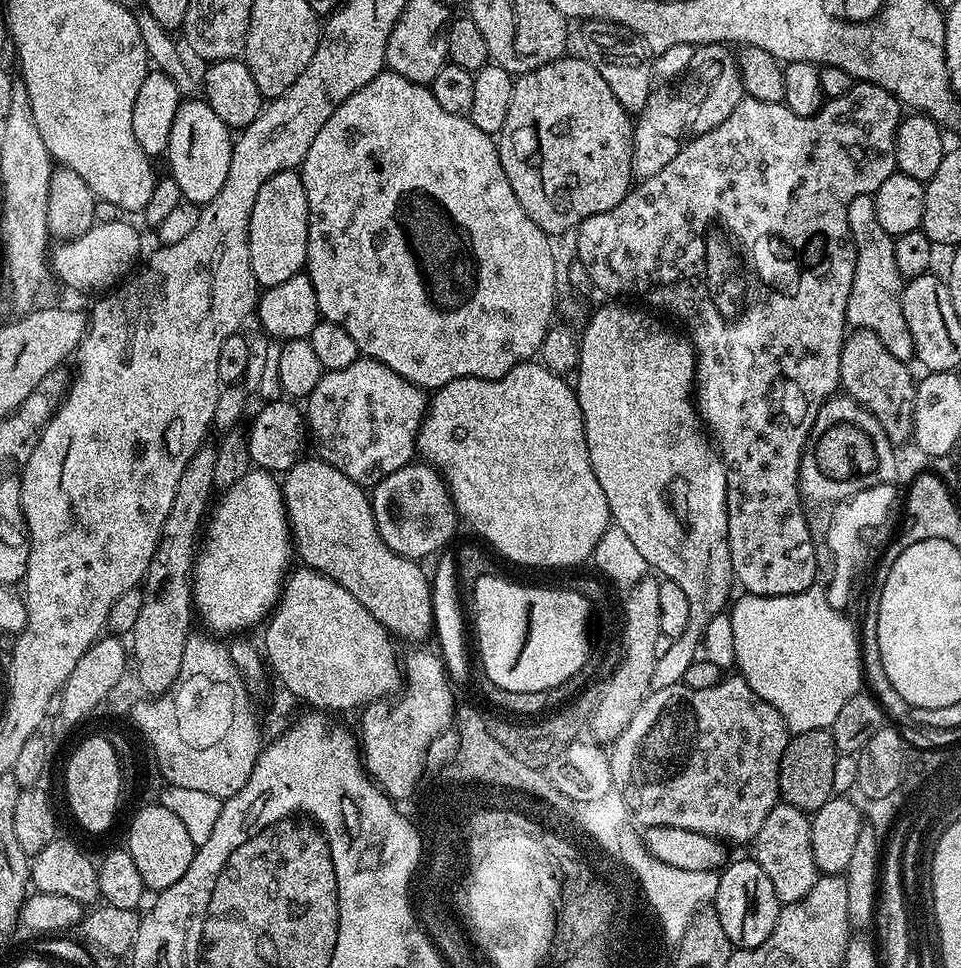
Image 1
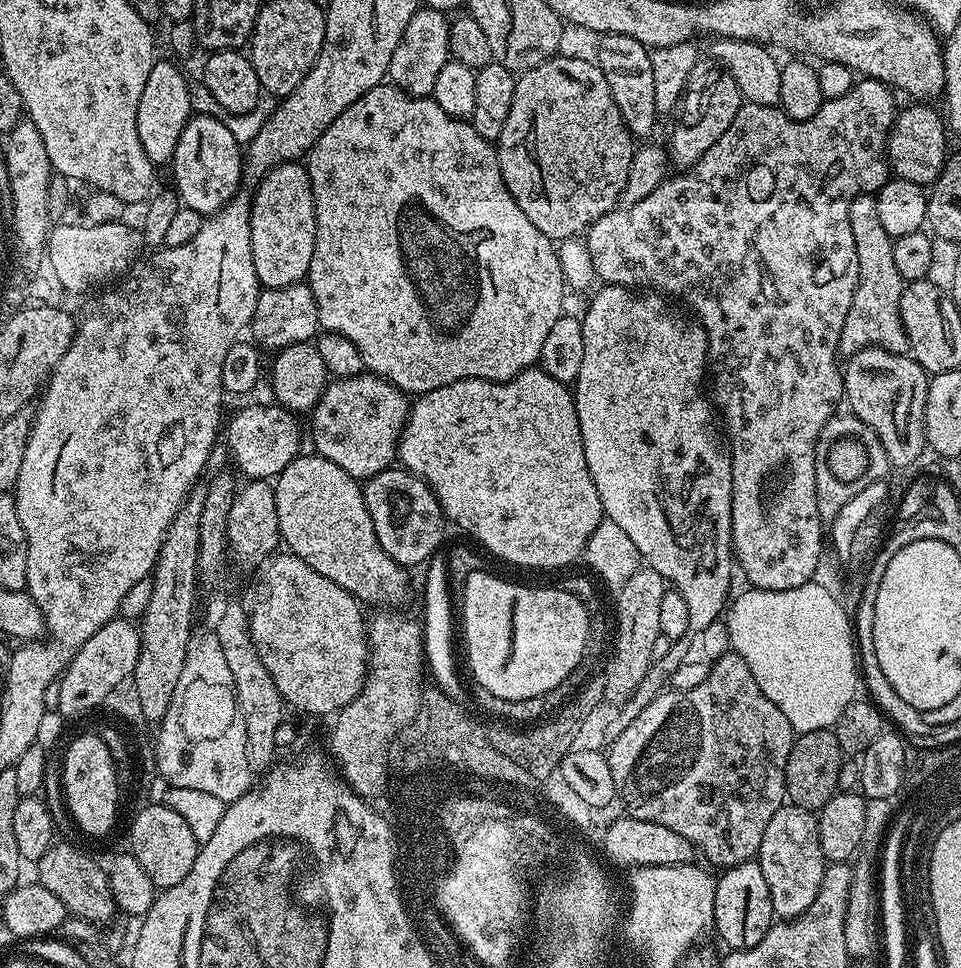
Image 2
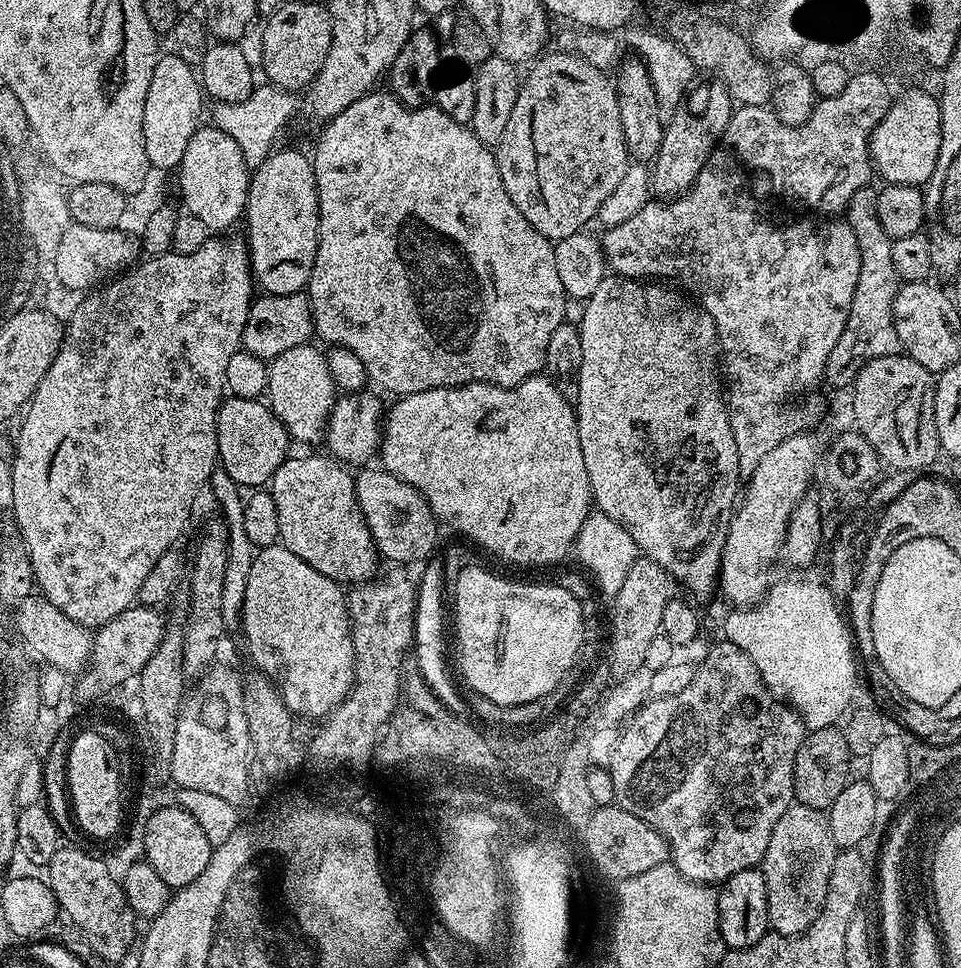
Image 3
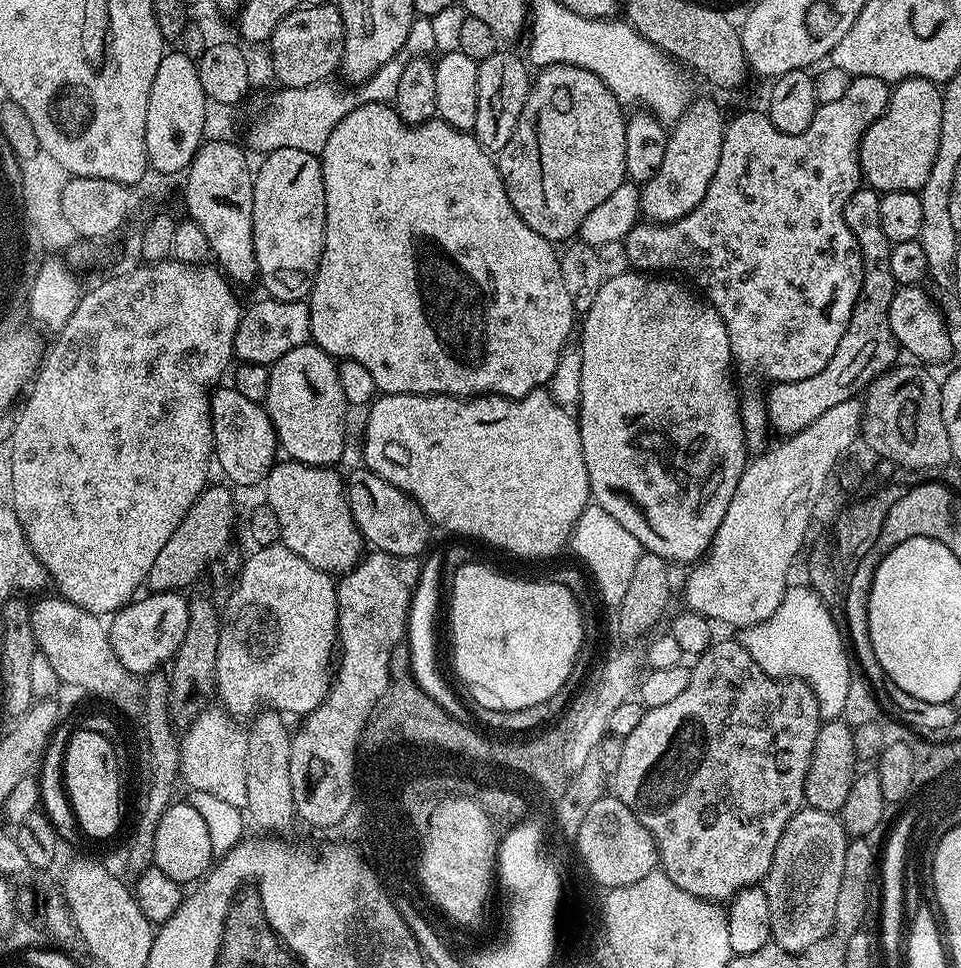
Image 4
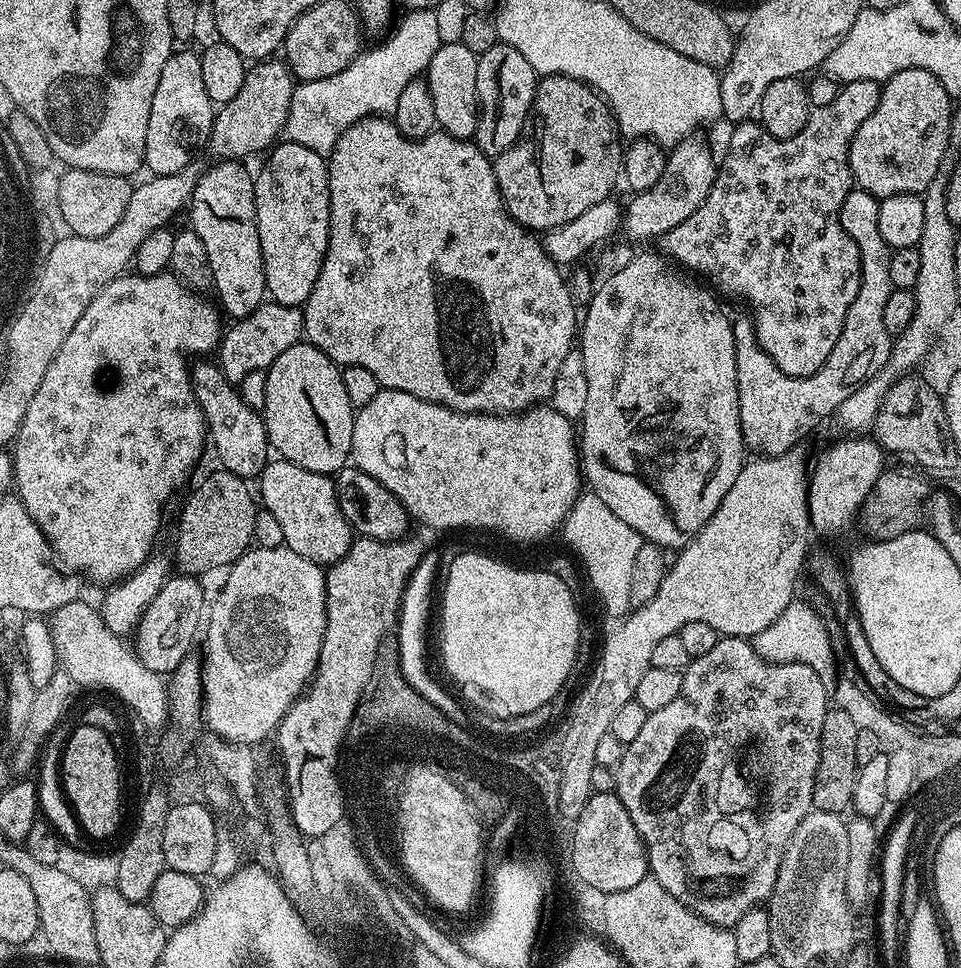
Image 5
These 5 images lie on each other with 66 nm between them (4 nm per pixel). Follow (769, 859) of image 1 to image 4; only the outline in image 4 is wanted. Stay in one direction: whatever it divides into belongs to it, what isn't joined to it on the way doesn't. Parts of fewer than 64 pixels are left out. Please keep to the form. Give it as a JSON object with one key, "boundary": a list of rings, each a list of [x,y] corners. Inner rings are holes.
{"boundary":[[[801,808],[794,818],[782,830],[782,838],[778,838],[778,846],[774,850],[774,862],[770,862],[770,870],[762,887],[770,902],[770,930],[772,940],[787,952],[807,952],[814,942],[824,940],[836,927],[836,907],[838,906],[838,886],[842,884],[842,874],[846,864],[846,846],[850,837],[844,830],[839,815],[826,810]]]}

